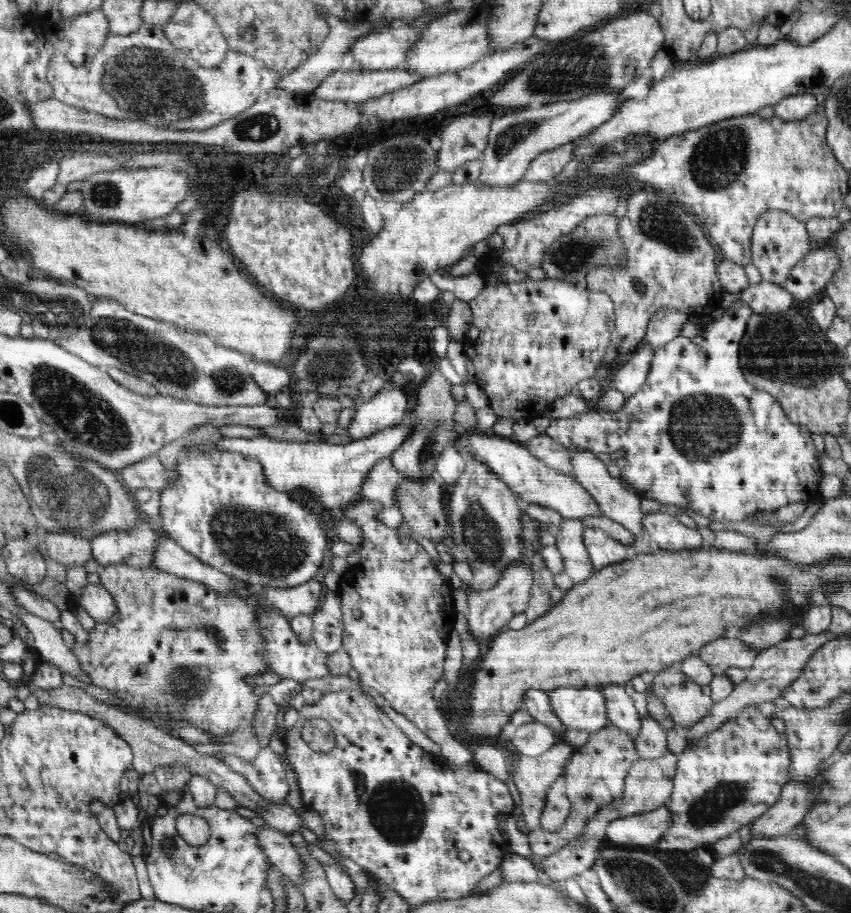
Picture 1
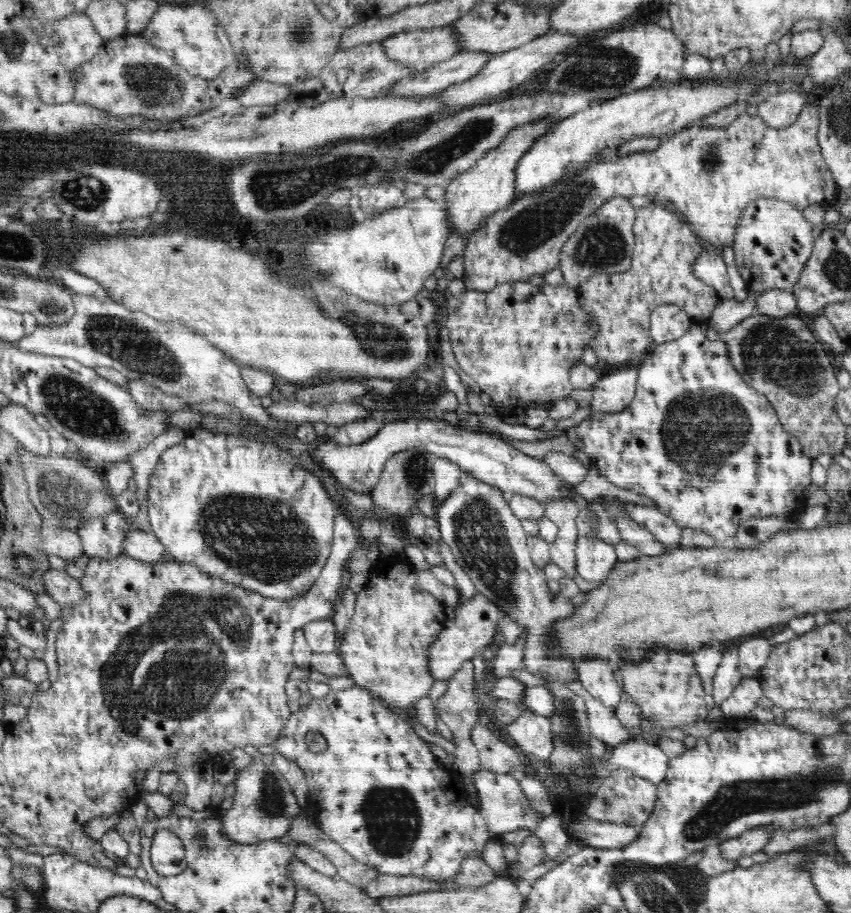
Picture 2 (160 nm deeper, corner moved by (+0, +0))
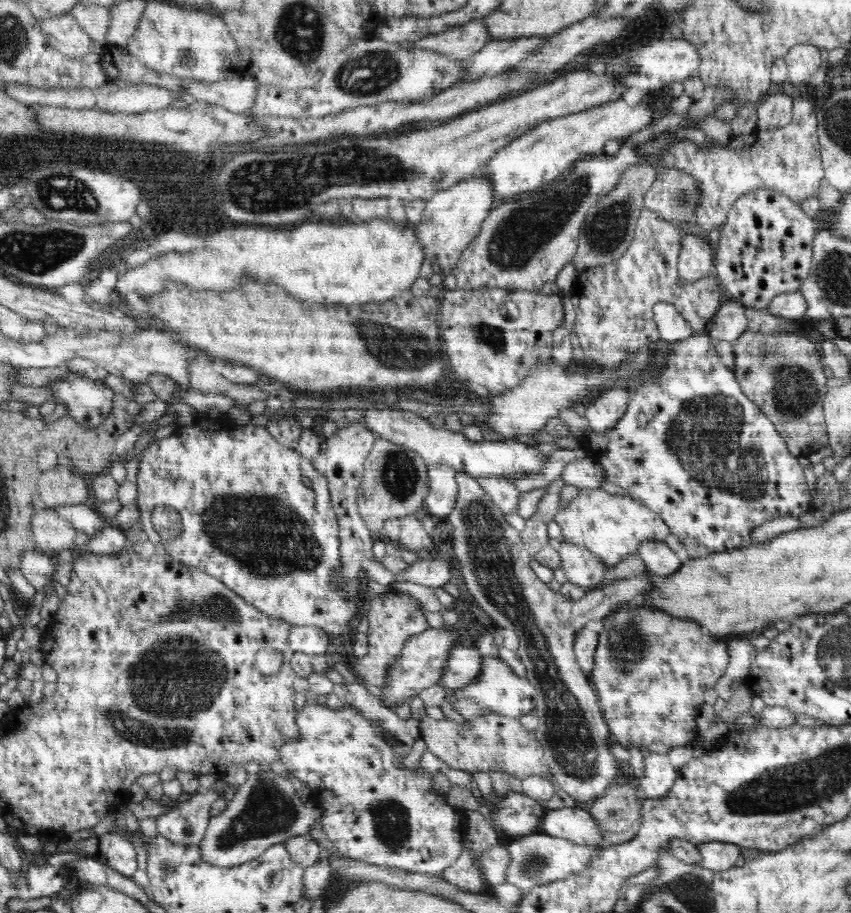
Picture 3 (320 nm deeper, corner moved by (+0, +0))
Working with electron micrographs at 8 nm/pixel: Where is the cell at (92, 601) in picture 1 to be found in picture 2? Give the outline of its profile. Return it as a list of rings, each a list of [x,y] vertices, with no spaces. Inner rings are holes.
[[[46,570],[42,575],[42,582],[47,594],[62,608],[76,606],[83,601],[85,592],[80,586],[80,581],[69,577],[64,570]]]

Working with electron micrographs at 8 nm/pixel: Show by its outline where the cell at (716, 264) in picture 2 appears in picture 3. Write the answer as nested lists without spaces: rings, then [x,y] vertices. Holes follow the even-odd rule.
[[[683,234],[677,262],[681,280],[692,282],[714,273],[713,254],[713,248],[701,236]]]

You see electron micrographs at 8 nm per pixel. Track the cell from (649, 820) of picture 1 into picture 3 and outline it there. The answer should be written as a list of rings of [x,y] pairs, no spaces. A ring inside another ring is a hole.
[[[586,806],[546,811],[538,832],[581,845],[602,845],[600,831]]]

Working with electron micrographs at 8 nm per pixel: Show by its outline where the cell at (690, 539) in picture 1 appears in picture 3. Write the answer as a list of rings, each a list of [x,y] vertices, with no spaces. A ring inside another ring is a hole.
[[[581,489],[572,502],[559,508],[554,520],[562,529],[563,543],[582,546],[596,553],[606,566],[616,566],[622,558],[638,553],[641,543],[664,541],[670,529],[662,518],[631,497],[614,496],[603,489]]]

